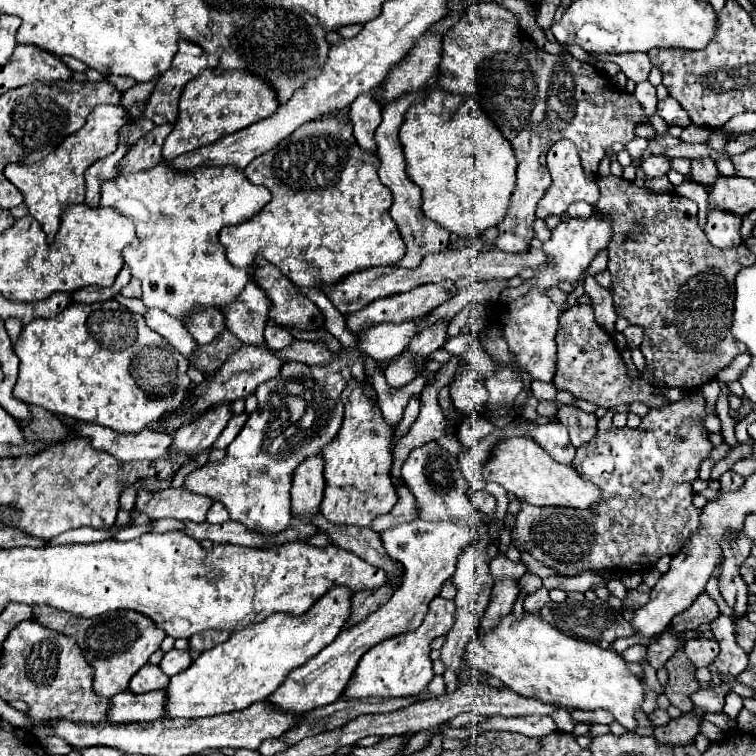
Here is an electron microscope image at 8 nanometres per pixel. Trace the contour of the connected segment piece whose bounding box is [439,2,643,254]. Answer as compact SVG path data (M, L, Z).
M495 2L473 4L459 24L443 36L443 58L439 64L439 86L453 94L471 96L511 142L517 156L517 186L505 218L497 224L499 236L495 240L499 250L513 254L529 248L537 202L551 186L551 174L545 164L549 148L557 140L571 140L577 144L585 174L595 178L605 150L615 142L631 142L635 138L635 124L643 122L639 102L637 114L627 112L635 96L619 90L607 74L575 60L571 54L547 54L517 30L517 16L513 12Z

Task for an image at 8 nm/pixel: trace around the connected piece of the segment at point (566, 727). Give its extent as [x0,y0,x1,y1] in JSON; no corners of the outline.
[551,708,575,734]

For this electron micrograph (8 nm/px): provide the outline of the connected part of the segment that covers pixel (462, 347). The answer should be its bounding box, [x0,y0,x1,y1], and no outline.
[443,334,477,356]

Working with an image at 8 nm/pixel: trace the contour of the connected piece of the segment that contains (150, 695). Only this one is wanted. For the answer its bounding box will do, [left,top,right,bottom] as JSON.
[107,690,165,724]

